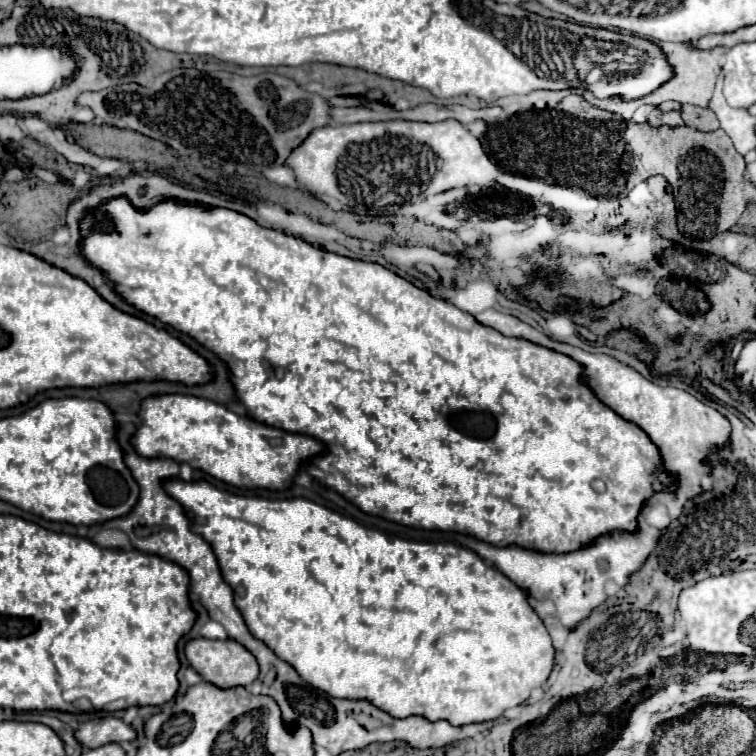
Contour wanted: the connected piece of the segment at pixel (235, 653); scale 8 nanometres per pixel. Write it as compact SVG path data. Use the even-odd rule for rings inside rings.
M204 637L192 639L186 645L186 657L188 657L190 665L204 677L204 681L208 681L220 689L232 689L238 685L248 687L260 675L256 657L244 645L238 645L238 641L230 641L230 639L226 639L226 641L212 641L212 639L204 639Z

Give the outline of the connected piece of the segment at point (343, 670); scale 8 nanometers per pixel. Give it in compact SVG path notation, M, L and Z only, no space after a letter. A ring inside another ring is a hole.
M166 481L164 487L184 507L186 515L190 517L192 531L200 533L212 545L222 569L222 577L232 587L236 607L244 615L244 621L252 635L264 641L280 659L290 663L298 671L302 681L320 691L326 691L332 697L364 699L398 719L420 715L428 721L446 719L452 725L460 727L470 723L494 721L502 717L506 709L522 705L530 697L534 687L546 685L554 669L556 649L552 645L552 637L538 613L528 603L526 593L518 585L514 585L514 581L510 581L502 571L482 561L470 549L458 547L454 543L416 543L406 539L388 539L384 533L366 529L354 519L344 517L308 499L262 499L232 495L228 491L216 489L206 481Z

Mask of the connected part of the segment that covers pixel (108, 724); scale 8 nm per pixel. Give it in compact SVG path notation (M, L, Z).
M94 717L78 727L76 739L88 749L96 749L106 743L134 741L136 731L118 717Z

